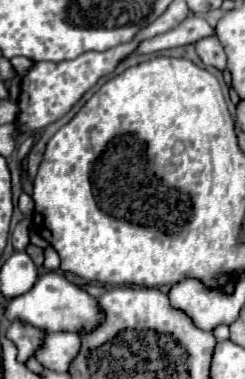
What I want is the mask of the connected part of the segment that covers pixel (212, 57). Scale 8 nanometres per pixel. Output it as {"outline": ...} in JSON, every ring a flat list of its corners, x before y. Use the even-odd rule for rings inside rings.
{"outline":[[216,36,202,38,194,46,196,46,196,52,198,52,198,56,202,58,202,62,206,66,214,66,214,68,218,68,222,72,228,70,228,66,226,66,226,54,224,54,222,44,218,42]]}

